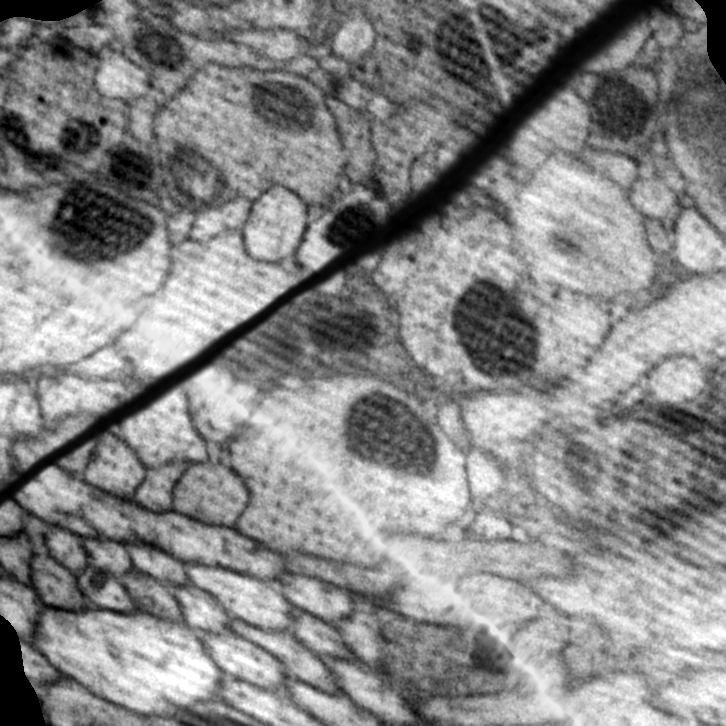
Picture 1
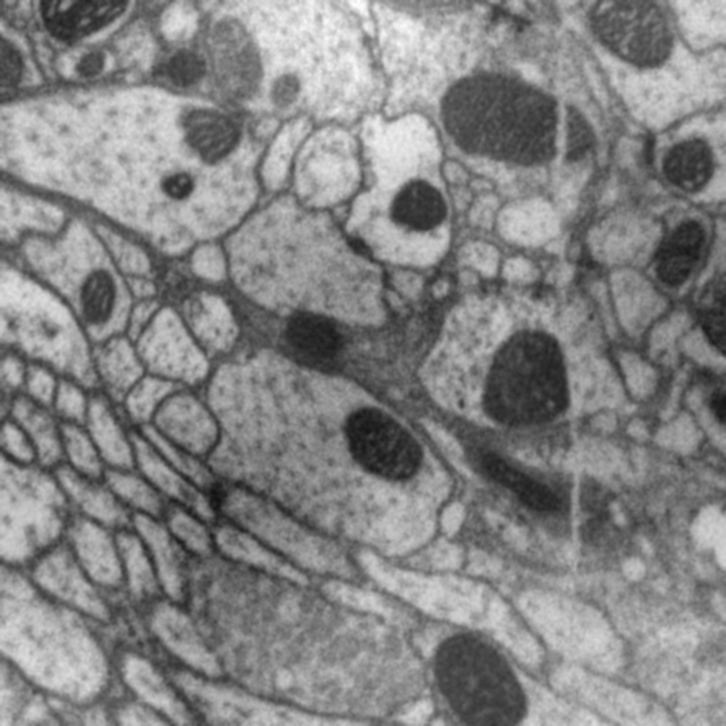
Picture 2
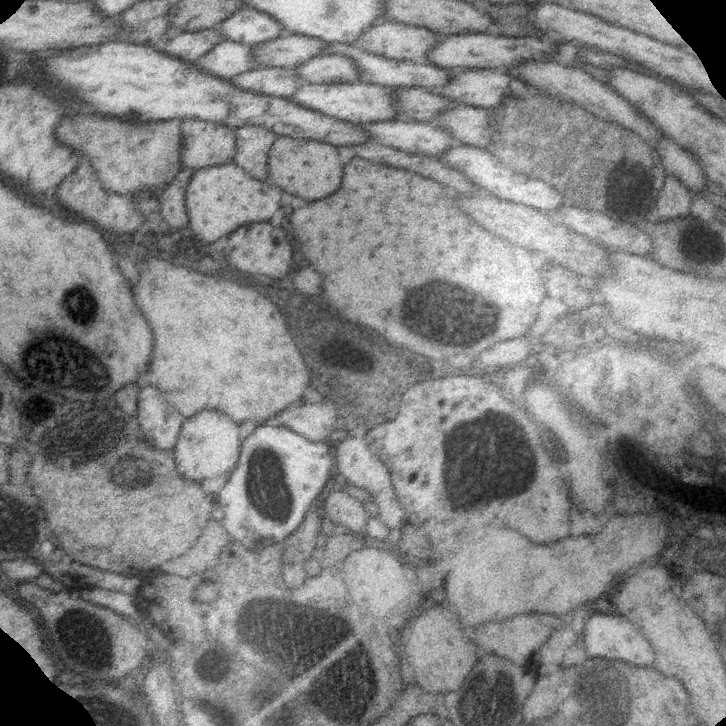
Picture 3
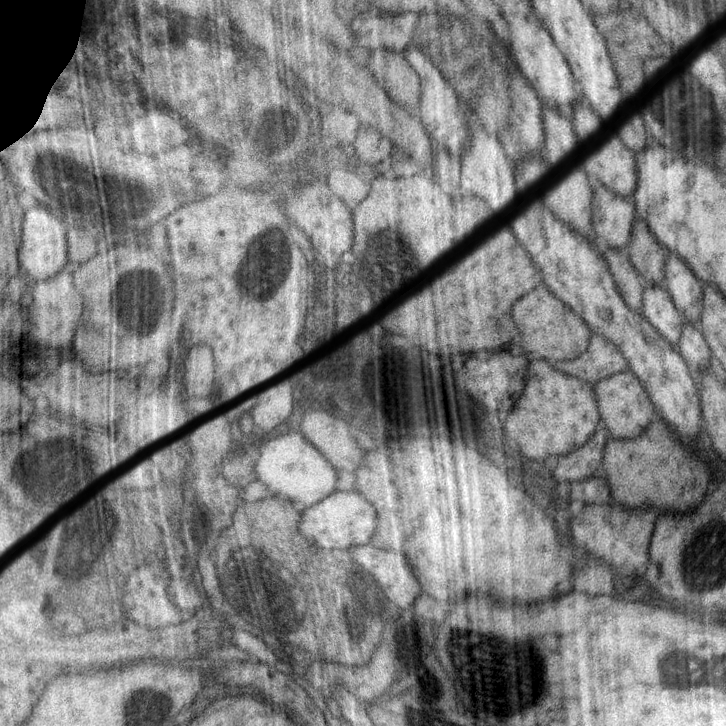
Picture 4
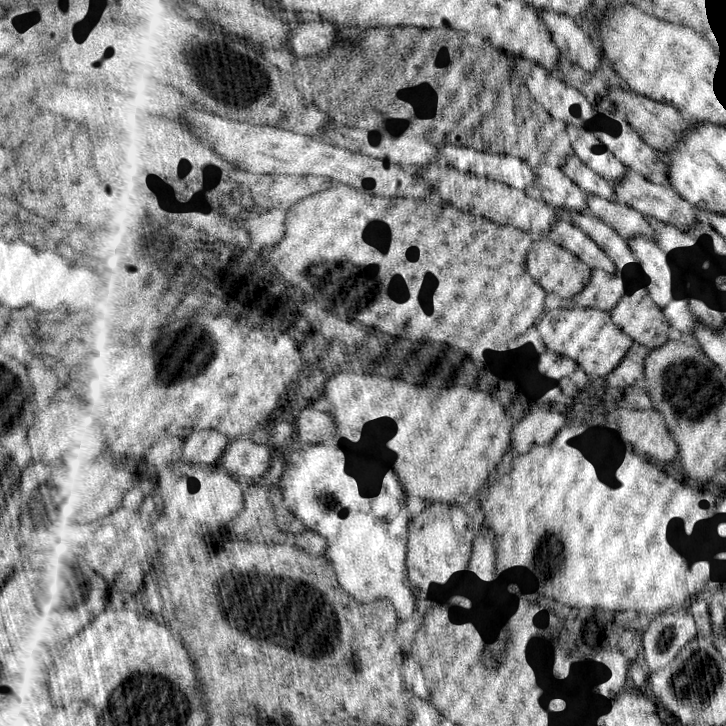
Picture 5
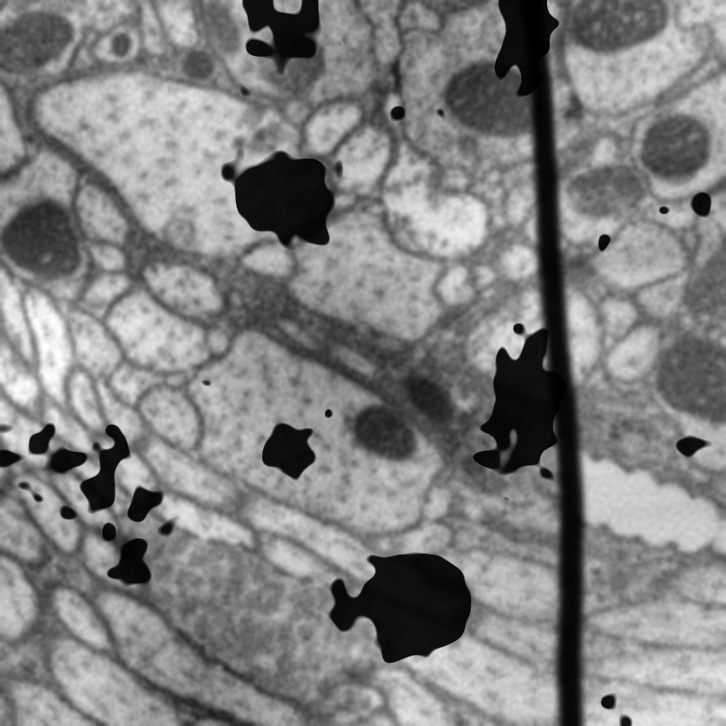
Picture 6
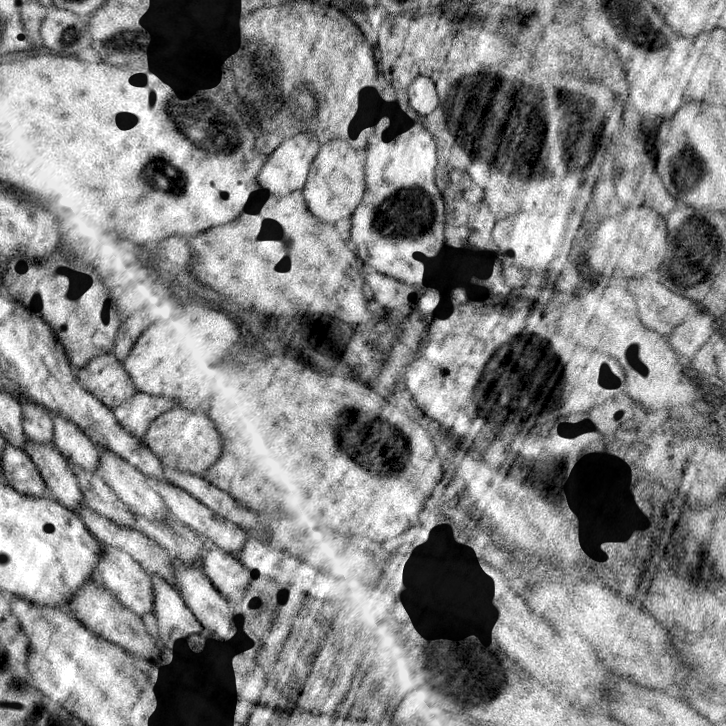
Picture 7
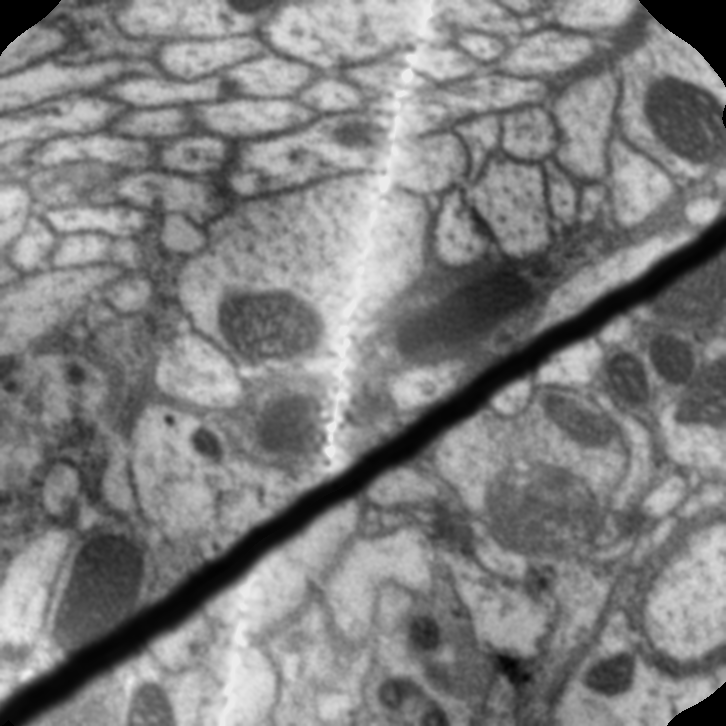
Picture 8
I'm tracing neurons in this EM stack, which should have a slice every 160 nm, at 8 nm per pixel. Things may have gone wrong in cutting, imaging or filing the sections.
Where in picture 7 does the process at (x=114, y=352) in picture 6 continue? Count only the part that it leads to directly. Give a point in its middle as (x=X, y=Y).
(x=102, y=375)

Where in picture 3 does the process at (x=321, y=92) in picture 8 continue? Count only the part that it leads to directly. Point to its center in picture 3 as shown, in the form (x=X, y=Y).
(x=324, y=68)

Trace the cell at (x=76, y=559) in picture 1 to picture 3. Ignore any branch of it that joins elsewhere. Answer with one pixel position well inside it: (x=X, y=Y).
(x=190, y=46)

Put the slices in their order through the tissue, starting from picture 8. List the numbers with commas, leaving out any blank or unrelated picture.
8, 4, 1, 3, 7, 2, 5, 6

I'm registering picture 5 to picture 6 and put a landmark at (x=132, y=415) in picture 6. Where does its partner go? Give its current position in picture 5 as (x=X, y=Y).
(x=599, y=266)

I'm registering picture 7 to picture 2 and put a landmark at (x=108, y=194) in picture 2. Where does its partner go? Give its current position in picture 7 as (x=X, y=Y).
(x=87, y=171)

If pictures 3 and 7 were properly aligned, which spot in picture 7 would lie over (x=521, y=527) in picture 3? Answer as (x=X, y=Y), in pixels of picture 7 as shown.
(x=590, y=368)

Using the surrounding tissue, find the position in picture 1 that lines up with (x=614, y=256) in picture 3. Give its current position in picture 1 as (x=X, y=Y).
(x=498, y=572)

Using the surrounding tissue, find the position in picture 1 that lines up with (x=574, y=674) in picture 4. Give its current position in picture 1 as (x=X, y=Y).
(x=29, y=300)

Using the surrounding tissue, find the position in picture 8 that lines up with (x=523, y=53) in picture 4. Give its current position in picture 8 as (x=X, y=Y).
(x=117, y=120)

